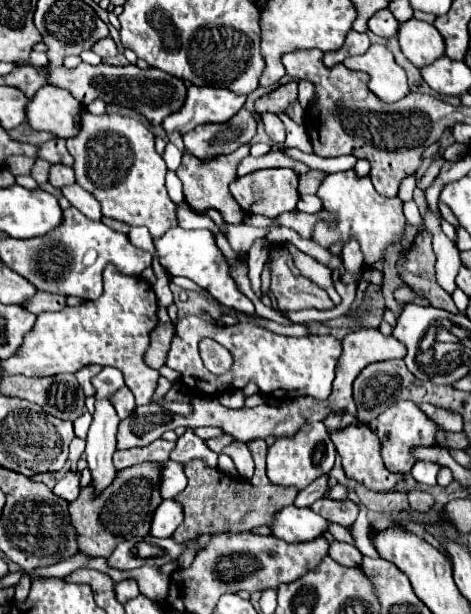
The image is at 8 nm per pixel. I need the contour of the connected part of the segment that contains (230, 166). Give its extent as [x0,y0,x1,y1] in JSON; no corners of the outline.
[177,145,249,223]

